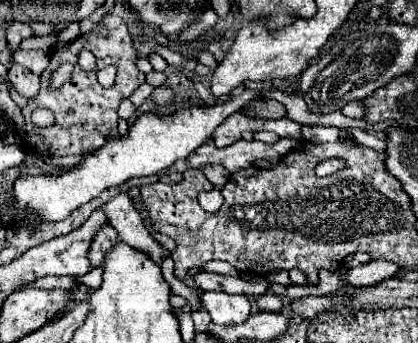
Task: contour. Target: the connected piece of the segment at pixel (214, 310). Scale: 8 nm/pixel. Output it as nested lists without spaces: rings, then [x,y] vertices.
[[[209,291],[201,295],[213,323],[217,325],[241,325],[249,319],[251,303],[245,295],[225,295],[225,291]]]

